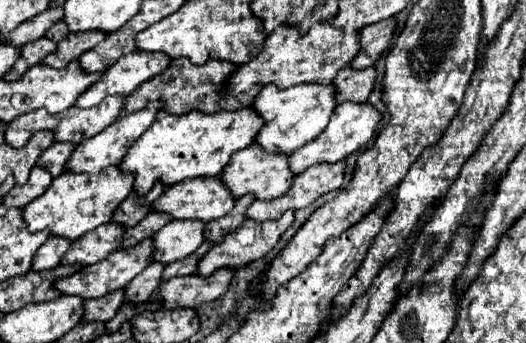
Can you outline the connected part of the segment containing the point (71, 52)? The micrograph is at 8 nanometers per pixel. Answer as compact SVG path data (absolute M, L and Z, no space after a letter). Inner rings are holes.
M79 32L69 34L63 42L57 44L55 52L45 56L43 64L53 68L65 68L71 60L77 60L83 52L95 48L99 42L103 42L107 36L103 32Z

